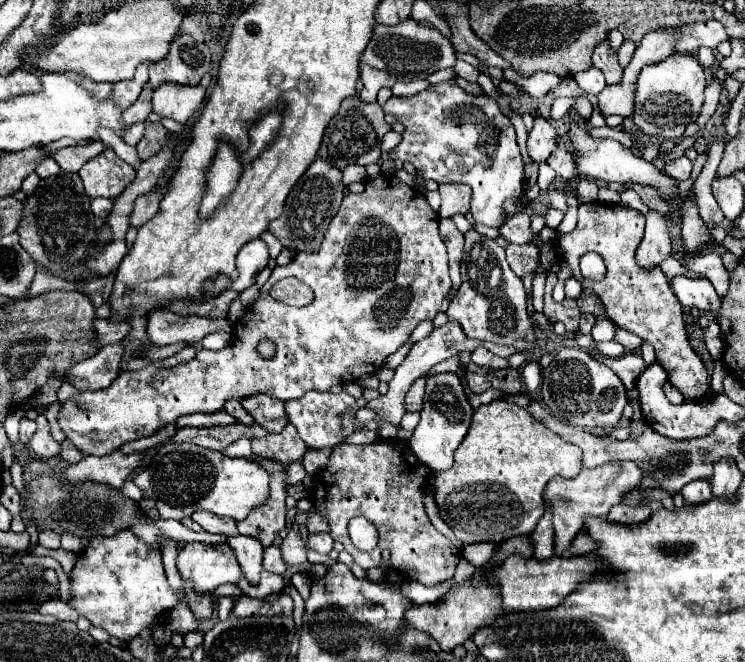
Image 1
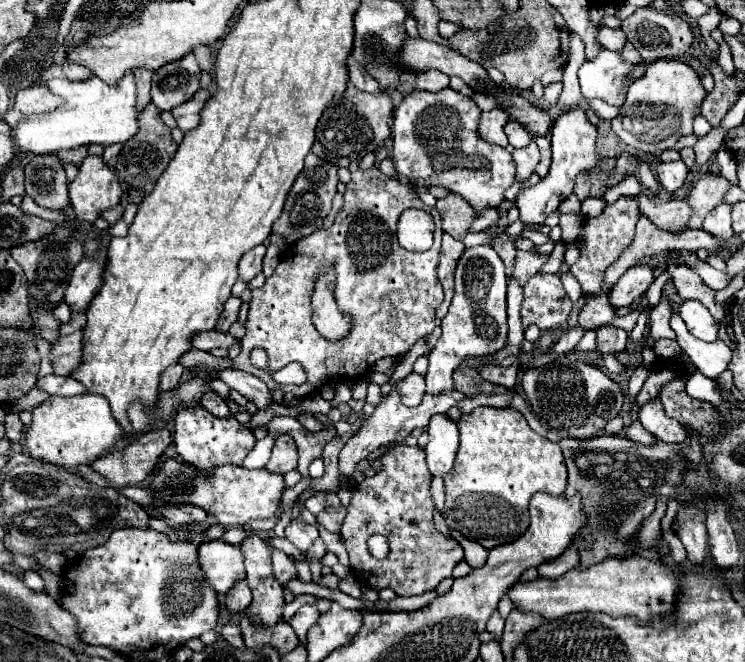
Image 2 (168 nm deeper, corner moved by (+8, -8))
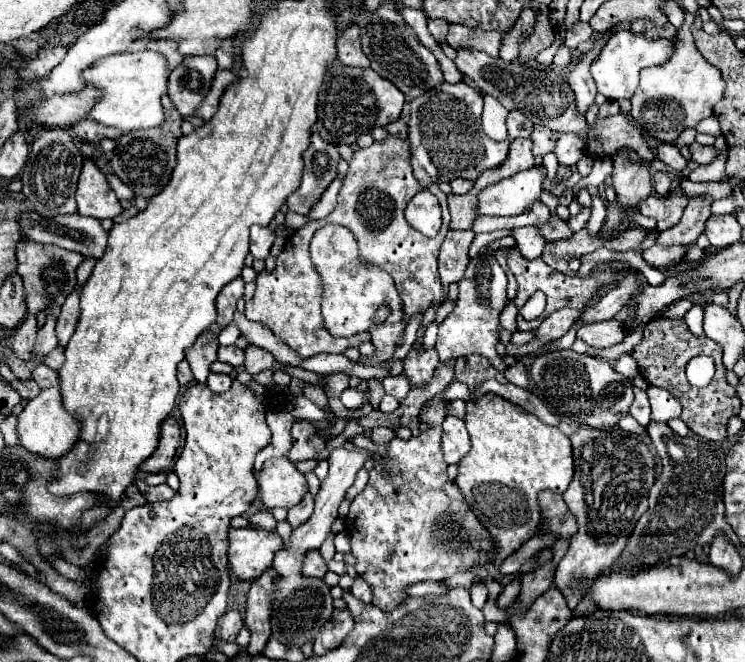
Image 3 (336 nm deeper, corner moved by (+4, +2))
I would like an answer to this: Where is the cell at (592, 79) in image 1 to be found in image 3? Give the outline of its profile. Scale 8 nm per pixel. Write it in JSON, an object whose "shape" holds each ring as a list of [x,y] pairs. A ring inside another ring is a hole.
{"shape":[[[618,30],[606,42],[600,56],[592,62],[590,74],[592,74],[600,94],[604,94],[608,100],[624,100],[624,98],[632,98],[632,94],[636,92],[640,70],[666,62],[670,54],[672,54],[672,42],[668,42],[666,38],[648,40],[644,36],[632,34],[630,30]]]}

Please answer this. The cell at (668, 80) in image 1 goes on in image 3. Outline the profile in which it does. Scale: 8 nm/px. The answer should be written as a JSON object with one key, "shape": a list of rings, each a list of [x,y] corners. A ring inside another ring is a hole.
{"shape":[[[686,14],[686,22],[676,34],[672,58],[660,66],[644,68],[640,72],[640,86],[632,96],[632,120],[658,142],[674,142],[684,128],[694,128],[702,118],[712,116],[712,106],[720,102],[724,94],[724,80],[720,70],[706,62],[694,46],[690,22],[694,22],[694,16]]]}

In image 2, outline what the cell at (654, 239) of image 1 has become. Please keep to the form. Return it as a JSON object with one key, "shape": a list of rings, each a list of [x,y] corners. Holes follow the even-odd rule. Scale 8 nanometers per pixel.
{"shape":[[[644,264],[632,266],[612,288],[610,292],[610,306],[614,310],[622,306],[630,306],[636,298],[640,298],[646,288],[654,282],[654,270]]]}

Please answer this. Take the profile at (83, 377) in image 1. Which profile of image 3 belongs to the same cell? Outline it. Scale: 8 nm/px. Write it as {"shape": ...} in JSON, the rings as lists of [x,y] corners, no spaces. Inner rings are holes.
{"shape":[[[40,364],[34,372],[32,372],[32,378],[38,382],[40,388],[50,388],[50,386],[58,386],[60,378],[58,378],[58,372]]]}

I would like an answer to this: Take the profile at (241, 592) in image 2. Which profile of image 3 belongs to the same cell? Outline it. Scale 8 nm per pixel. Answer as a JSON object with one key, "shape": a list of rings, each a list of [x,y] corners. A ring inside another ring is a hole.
{"shape":[[[228,610],[220,620],[218,620],[218,628],[216,628],[216,636],[220,640],[234,640],[236,634],[242,630],[244,620],[242,614],[238,610]]]}

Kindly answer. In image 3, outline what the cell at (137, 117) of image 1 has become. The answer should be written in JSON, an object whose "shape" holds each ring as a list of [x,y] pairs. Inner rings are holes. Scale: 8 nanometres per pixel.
{"shape":[[[152,40],[146,44],[146,48],[152,52],[158,52],[158,54],[164,54],[168,68],[176,68],[176,60],[178,60],[178,64],[184,60],[182,54],[178,54],[178,50],[176,50],[176,42],[172,42],[172,40]]]}

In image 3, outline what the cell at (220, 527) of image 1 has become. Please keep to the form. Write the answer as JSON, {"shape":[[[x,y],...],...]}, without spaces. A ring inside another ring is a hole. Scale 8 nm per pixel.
{"shape":[[[138,480],[136,482],[136,486],[138,486],[138,490],[144,494],[144,498],[148,500],[148,502],[160,502],[160,500],[172,500],[174,498],[174,490],[172,488],[168,488],[166,484],[158,484],[158,486],[148,486],[148,484],[144,484],[142,480]]]}

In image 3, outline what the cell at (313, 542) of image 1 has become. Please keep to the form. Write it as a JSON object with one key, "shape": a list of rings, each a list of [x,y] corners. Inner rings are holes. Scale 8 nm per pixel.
{"shape":[[[310,492],[304,494],[302,502],[298,506],[294,506],[292,510],[288,510],[288,522],[292,528],[296,526],[302,526],[310,516],[312,516],[312,510],[314,510],[314,496]]]}

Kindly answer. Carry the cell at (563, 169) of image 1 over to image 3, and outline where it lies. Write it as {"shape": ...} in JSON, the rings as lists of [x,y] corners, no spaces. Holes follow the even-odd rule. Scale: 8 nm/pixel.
{"shape":[[[534,126],[534,132],[530,136],[534,142],[534,146],[532,146],[534,156],[544,156],[548,152],[554,152],[554,144],[556,144],[558,136],[560,136],[558,132],[548,130],[546,126]]]}

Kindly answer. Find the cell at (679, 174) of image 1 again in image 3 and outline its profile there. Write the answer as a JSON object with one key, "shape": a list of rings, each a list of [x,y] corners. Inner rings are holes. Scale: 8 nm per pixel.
{"shape":[[[660,144],[656,148],[656,158],[660,162],[664,162],[666,166],[670,166],[672,170],[678,170],[678,172],[684,170],[686,164],[688,164],[688,160],[680,154],[680,150],[674,144]]]}

